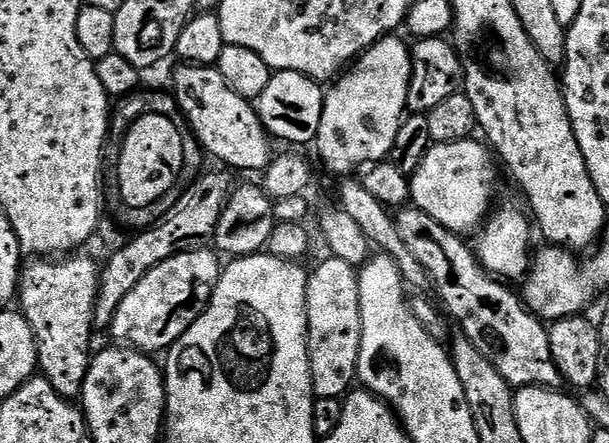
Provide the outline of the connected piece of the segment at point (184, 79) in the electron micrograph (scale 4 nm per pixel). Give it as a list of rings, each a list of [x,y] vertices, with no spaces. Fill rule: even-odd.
[[[196,63],[178,65],[174,71],[172,94],[178,107],[186,114],[186,120],[190,122],[203,152],[206,150],[208,154],[215,155],[220,162],[227,163],[222,164],[227,168],[265,172],[272,158],[271,136],[260,121],[255,104],[232,90],[217,66],[200,67]]]

